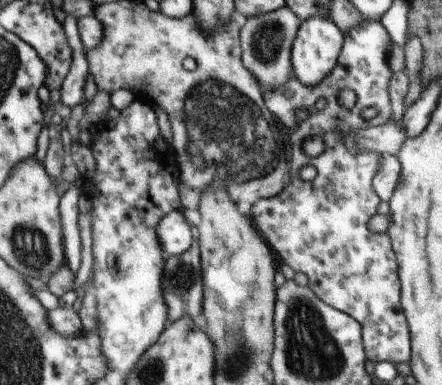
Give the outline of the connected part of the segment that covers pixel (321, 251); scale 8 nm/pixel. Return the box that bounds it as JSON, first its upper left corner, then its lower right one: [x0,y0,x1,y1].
[247,21,410,364]

